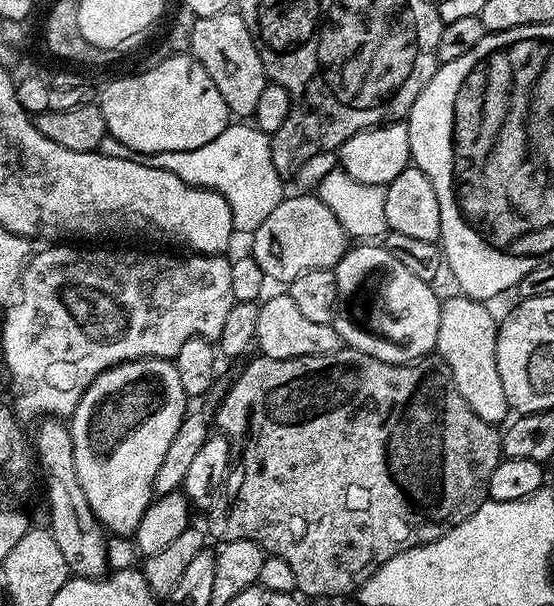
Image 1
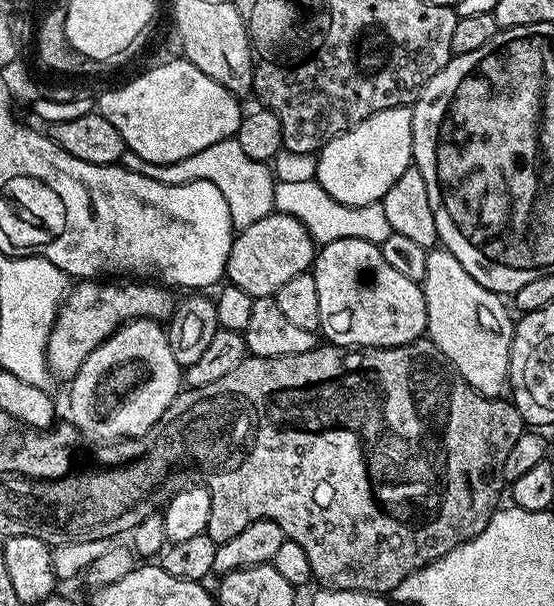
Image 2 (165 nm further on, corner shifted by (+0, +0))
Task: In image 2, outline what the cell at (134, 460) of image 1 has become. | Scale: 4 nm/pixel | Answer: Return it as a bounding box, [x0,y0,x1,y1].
[68,318,182,442]

